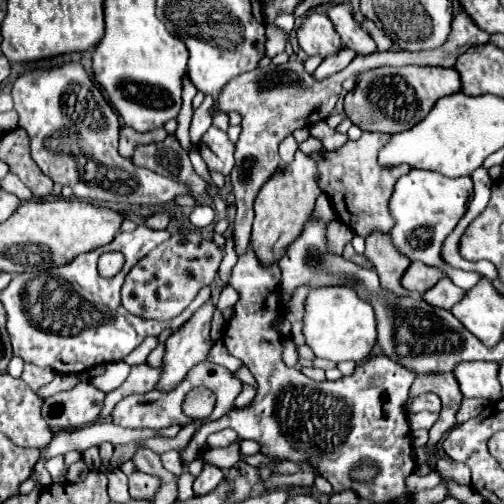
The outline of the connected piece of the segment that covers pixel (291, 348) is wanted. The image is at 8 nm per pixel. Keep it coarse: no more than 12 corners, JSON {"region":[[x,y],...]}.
{"region":[[282,339],[282,358],[296,367],[298,353],[291,339]]}

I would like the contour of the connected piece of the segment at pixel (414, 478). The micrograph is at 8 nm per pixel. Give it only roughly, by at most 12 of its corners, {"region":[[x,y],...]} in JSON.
{"region":[[412,473],[406,477],[408,495],[438,485],[438,475],[426,477]]}

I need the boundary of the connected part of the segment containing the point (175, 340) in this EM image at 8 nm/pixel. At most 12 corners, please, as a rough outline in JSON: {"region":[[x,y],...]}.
{"region":[[208,301],[166,339],[160,393],[176,389],[194,365],[208,357]]}

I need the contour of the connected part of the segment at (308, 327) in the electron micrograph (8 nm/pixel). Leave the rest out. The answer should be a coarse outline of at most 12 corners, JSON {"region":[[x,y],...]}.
{"region":[[350,287],[310,289],[306,345],[330,361],[364,361],[376,317]]}

